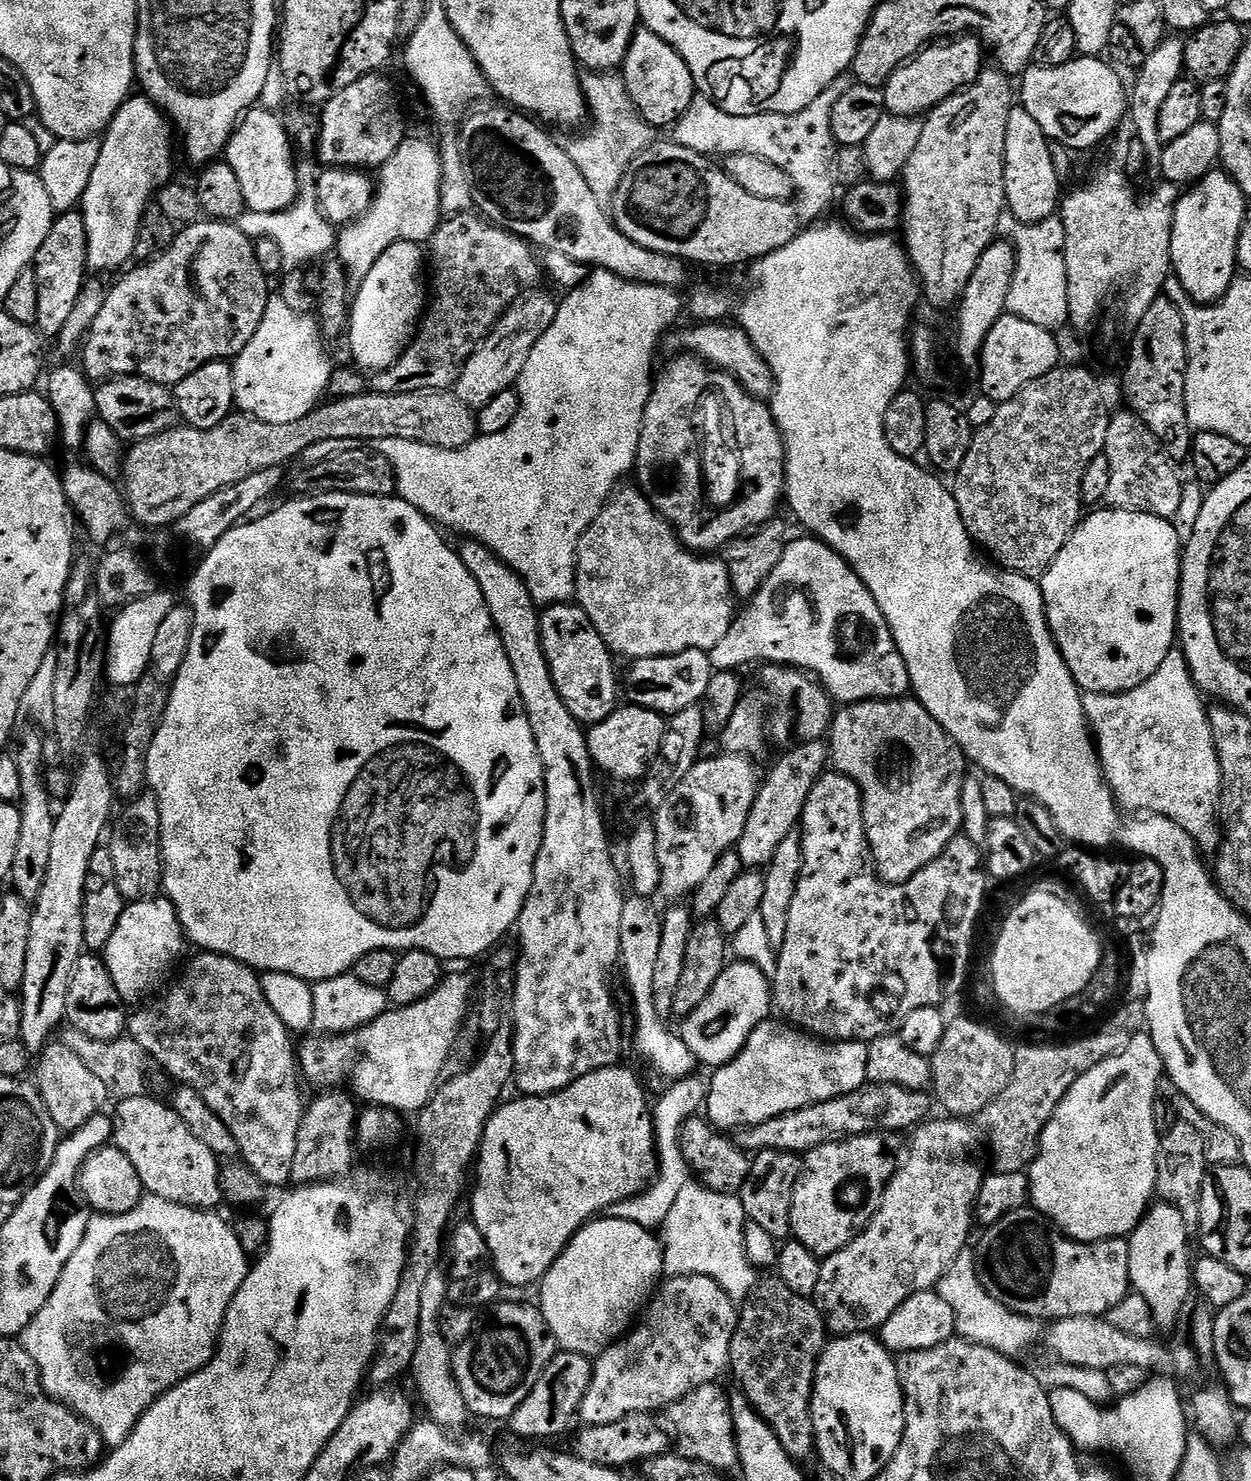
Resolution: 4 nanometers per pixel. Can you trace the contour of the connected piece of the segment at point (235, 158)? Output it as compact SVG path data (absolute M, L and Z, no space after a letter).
M253 106L245 112L228 139L226 162L230 170L238 174L238 183L246 197L247 211L258 214L281 212L294 204L300 193L302 180L296 177L296 160L292 157L294 144L289 129L288 132L284 129L280 118L277 113Z

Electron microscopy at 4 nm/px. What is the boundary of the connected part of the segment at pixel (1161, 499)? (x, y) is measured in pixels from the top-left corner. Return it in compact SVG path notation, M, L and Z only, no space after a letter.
M1130 410L1115 413L1110 422L1110 430L1106 430L1106 446L1104 456L1110 462L1110 487L1104 495L1104 504L1109 509L1124 508L1127 512L1145 512L1151 516L1161 516L1164 520L1172 520L1184 500L1184 492L1180 489L1180 480L1176 477L1173 461L1164 451L1156 435Z

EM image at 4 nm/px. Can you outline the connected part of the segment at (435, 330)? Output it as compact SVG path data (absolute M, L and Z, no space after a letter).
M452 214L447 218L441 219L440 224L436 228L430 239L430 303L426 308L426 315L422 320L422 327L417 331L411 344L405 348L404 353L395 364L391 364L382 372L377 372L371 377L371 391L381 392L382 394L414 394L414 390L442 390L443 388L455 389L458 378L462 374L462 370L466 366L466 362L475 354L477 348L484 343L484 339L492 333L500 315L503 314L515 300L519 300L521 296L533 291L537 287L536 284L540 280L540 272L542 276L542 264L538 259L537 253L534 251L533 245L527 240L523 240L520 236L515 236L513 232L506 231L505 228L498 228L495 224L489 222L483 215L475 214Z

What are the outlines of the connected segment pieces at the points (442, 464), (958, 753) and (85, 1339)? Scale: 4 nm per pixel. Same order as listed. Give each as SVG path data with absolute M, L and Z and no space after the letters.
M605 268L589 271L586 282L582 286L571 289L565 300L559 301L554 322L550 322L550 330L534 342L534 350L530 350L530 358L526 358L526 366L522 366L522 374L514 385L514 390L520 395L518 418L506 426L506 430L498 434L480 436L470 441L465 448L459 448L447 454L438 454L434 446L426 446L422 442L406 442L406 438L382 438L375 441L374 450L394 466L396 475L396 496L414 506L433 524L445 529L453 528L456 532L465 532L465 537L478 540L495 554L503 564L508 564L524 580L524 585L530 590L537 605L567 604L576 595L576 551L580 545L582 534L598 518L598 514L617 491L620 479L631 473L636 467L640 431L644 425L644 411L648 396L652 393L654 383L654 368L652 359L656 356L656 347L664 336L664 331L680 316L679 291L653 284L636 284L633 280L623 280L618 274L608 272Z
M901 698L898 700L864 700L861 704L845 704L832 717L830 729L830 764L841 776L849 776L860 787L862 798L862 810L864 811L864 829L868 845L872 851L872 861L876 864L876 874L885 884L905 884L910 878L914 878L934 858L950 846L950 842L961 835L964 823L962 822L962 782L969 775L970 761L964 755L964 751L954 742L954 738L948 731L934 719L928 711L915 698Z
M145 1195L144 1199L138 1202L138 1206L130 1210L130 1214L93 1215L91 1222L86 1226L82 1246L78 1246L78 1250L74 1250L74 1258L66 1262L62 1278L58 1278L58 1286L54 1286L54 1294L50 1294L46 1306L38 1310L34 1322L30 1322L30 1326L24 1331L22 1337L24 1349L30 1354L30 1358L34 1358L40 1371L42 1386L48 1391L48 1395L73 1408L87 1424L94 1426L109 1449L122 1446L122 1442L130 1438L142 1414L146 1414L149 1406L162 1393L169 1392L178 1382L205 1368L216 1353L216 1345L220 1343L220 1331L224 1329L228 1307L234 1294L238 1294L242 1282L247 1278L250 1267L249 1253L242 1250L235 1227L216 1215L220 1214L212 1210L178 1206L174 1202L166 1202L166 1198L149 1195Z

